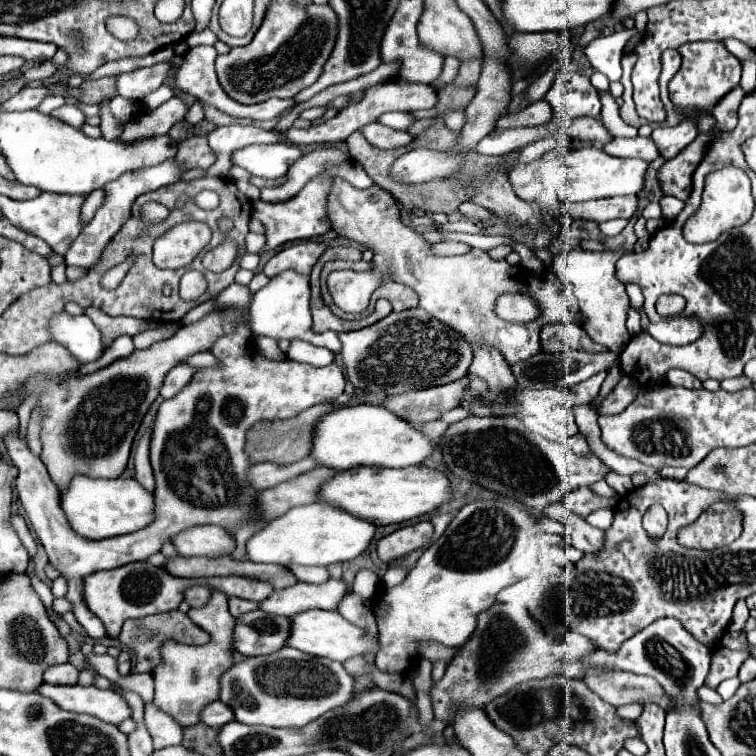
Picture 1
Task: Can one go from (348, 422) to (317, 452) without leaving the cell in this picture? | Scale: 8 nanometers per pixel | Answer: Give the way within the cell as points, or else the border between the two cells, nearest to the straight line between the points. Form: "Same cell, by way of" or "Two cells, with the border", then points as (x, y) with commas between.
Same cell, by way of (334, 436)

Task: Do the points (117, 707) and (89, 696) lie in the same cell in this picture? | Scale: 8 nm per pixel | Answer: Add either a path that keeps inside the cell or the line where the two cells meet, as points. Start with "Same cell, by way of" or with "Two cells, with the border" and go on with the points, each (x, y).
Same cell, by way of (103, 705)

